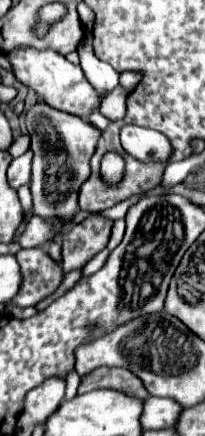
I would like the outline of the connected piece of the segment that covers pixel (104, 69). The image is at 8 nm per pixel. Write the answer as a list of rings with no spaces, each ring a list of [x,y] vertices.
[[[90,34],[80,42],[78,56],[80,56],[80,68],[82,68],[84,76],[86,76],[86,80],[94,86],[94,90],[100,96],[110,94],[118,86],[118,74],[116,74],[116,70],[110,64],[102,62],[102,60],[98,60],[94,56],[92,36]]]

